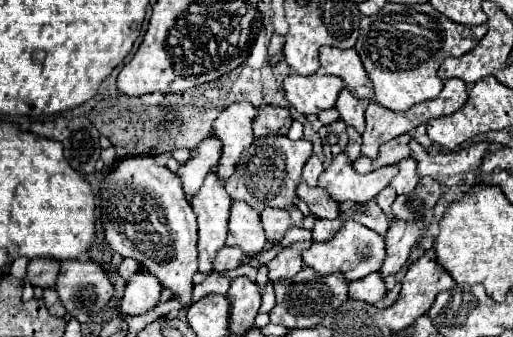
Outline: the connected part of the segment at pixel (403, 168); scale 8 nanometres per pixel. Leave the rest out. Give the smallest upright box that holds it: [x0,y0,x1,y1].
[392,157,420,195]

